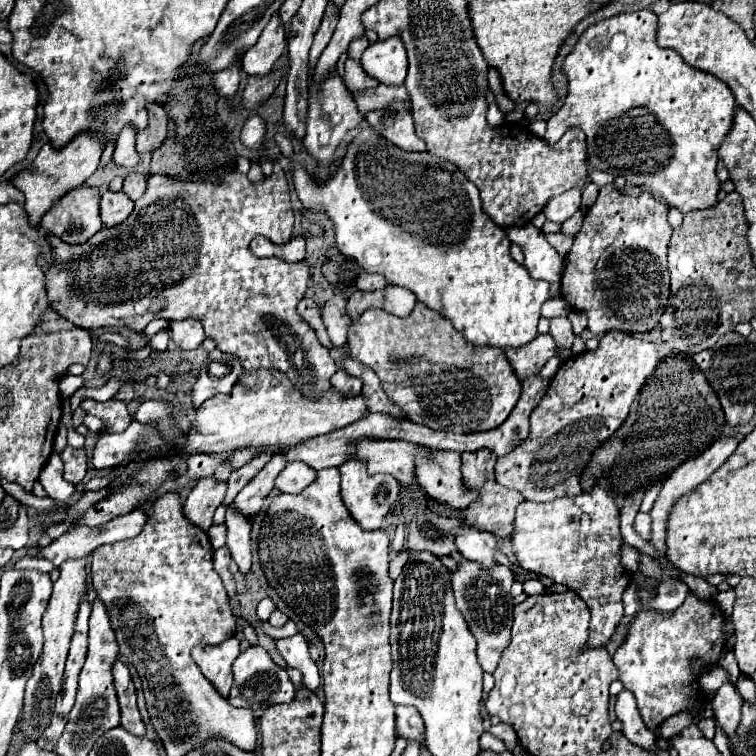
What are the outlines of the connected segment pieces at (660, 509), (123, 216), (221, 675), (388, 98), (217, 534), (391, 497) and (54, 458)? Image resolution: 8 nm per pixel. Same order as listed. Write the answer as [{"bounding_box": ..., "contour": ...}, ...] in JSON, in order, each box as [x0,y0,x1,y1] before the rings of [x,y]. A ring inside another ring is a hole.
[{"bounding_box":[649,438,741,558],"contour":[[[729,438],[729,440],[717,440],[711,448],[707,448],[701,456],[697,456],[697,460],[687,460],[685,464],[681,464],[681,468],[677,468],[677,472],[673,472],[673,476],[669,476],[667,480],[665,480],[665,484],[663,484],[663,488],[661,488],[661,492],[659,492],[659,496],[657,496],[657,500],[655,500],[655,504],[653,504],[653,508],[651,508],[651,540],[649,540],[649,544],[661,554],[661,556],[665,556],[667,558],[667,550],[665,550],[665,524],[667,524],[667,520],[669,520],[669,514],[671,514],[671,510],[673,510],[673,506],[685,496],[685,494],[691,494],[693,490],[697,490],[703,482],[707,482],[709,480],[709,476],[733,454],[733,450],[737,448],[737,444],[741,442],[741,438]]]},{"bounding_box":[101,192,133,228],"contour":[[[105,192],[101,196],[101,220],[105,228],[113,228],[127,220],[127,216],[133,212],[133,200],[129,200],[123,192]]]},{"bounding_box":[191,636,241,698],"contour":[[[235,636],[217,646],[197,646],[191,652],[191,656],[193,656],[195,664],[201,668],[203,676],[217,688],[217,692],[223,698],[229,696],[229,688],[233,684],[231,666],[239,654],[241,654],[239,640]]]},{"bounding_box":[353,84,409,112],"contour":[[[379,84],[373,92],[365,92],[365,96],[353,96],[357,100],[357,106],[361,106],[361,112],[371,112],[371,110],[381,110],[385,106],[389,106],[395,100],[401,102],[409,102],[409,94],[407,88],[385,88],[383,84]]]},{"bounding_box":[207,524,225,550],"contour":[[[221,524],[221,526],[211,526],[209,530],[207,530],[207,536],[209,536],[209,540],[211,540],[211,546],[217,550],[217,548],[221,548],[221,546],[225,546],[225,526]]]},{"bounding_box":[339,460,399,530],"contour":[[[347,460],[345,464],[339,466],[339,472],[341,472],[341,498],[347,506],[347,510],[351,512],[353,520],[363,530],[379,530],[385,516],[391,512],[391,508],[393,508],[393,504],[399,496],[399,482],[389,474],[369,476],[361,466],[365,466],[365,464],[357,464],[357,460]]]},{"bounding_box":[39,452,75,504],"contour":[[[53,452],[45,464],[45,468],[41,470],[39,476],[41,486],[45,488],[47,496],[51,496],[53,500],[57,500],[59,504],[69,504],[75,486],[69,484],[67,480],[63,480],[63,460],[57,452]]]}]

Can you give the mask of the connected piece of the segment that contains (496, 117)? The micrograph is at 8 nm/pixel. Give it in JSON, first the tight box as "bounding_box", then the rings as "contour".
{"bounding_box":[487,100,503,126],"contour":[[[491,100],[491,102],[489,102],[489,108],[487,108],[487,124],[489,124],[489,126],[499,126],[501,122],[503,122],[503,114],[499,112],[497,104]]]}

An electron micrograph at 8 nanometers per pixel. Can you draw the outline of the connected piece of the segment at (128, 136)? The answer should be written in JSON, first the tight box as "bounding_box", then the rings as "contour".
{"bounding_box":[113,124,139,166],"contour":[[[129,124],[121,128],[121,132],[115,140],[113,162],[117,166],[135,166],[139,162],[139,156],[135,152],[135,130]]]}

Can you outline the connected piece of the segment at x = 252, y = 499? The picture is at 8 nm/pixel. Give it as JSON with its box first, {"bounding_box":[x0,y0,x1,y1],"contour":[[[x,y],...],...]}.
{"bounding_box":[233,448,287,518],"contour":[[[279,448],[277,452],[273,452],[271,460],[253,476],[253,480],[233,500],[233,504],[239,508],[239,512],[243,512],[247,518],[261,512],[263,498],[269,496],[269,492],[273,490],[277,474],[285,466],[287,466],[287,458],[285,458],[285,452]]]}

